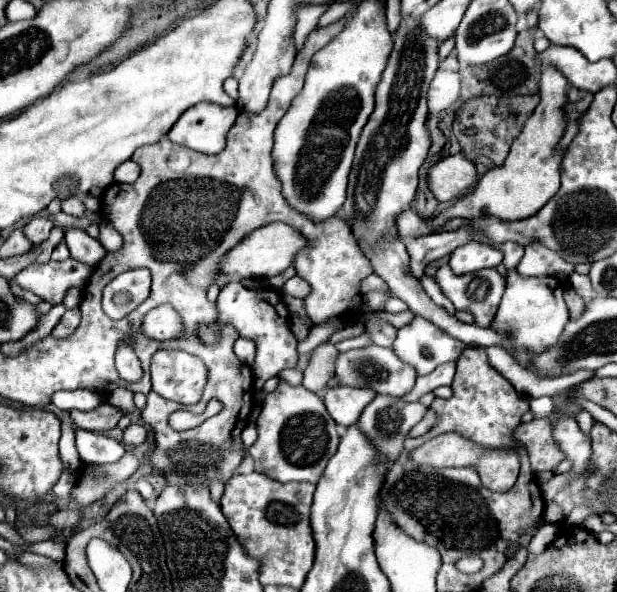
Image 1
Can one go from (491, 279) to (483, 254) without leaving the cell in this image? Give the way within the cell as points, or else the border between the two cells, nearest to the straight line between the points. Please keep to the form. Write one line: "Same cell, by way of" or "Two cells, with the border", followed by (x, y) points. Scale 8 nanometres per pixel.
Two cells, with the border (448, 264), (450, 266), (450, 269), (452, 269), (452, 271), (456, 275), (465, 275), (466, 273), (480, 271), (480, 269), (496, 268)

